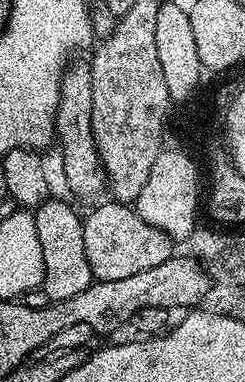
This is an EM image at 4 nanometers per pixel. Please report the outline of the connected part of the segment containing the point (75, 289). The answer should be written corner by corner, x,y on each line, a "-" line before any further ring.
56,196
49,197
47,202
35,207
34,215
37,222
39,243
42,244
45,261
45,278
42,293
32,292
27,295
29,306
43,306
45,303
66,300
70,296
78,296
94,279
90,272
90,260
86,260
86,244
82,240
83,217
68,202

